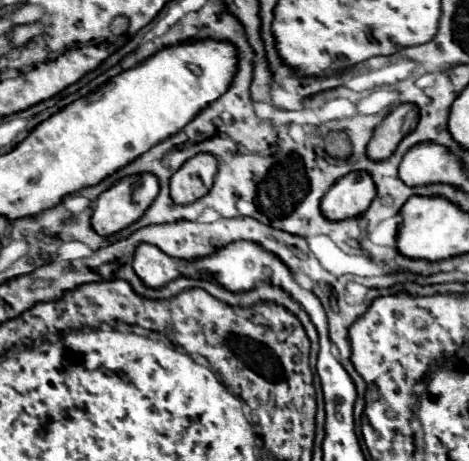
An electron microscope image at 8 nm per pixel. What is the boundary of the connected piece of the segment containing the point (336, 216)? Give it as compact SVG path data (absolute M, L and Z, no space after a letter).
M352 172L340 178L322 198L320 210L328 222L342 222L346 218L358 218L370 208L376 196L374 182L366 172Z

